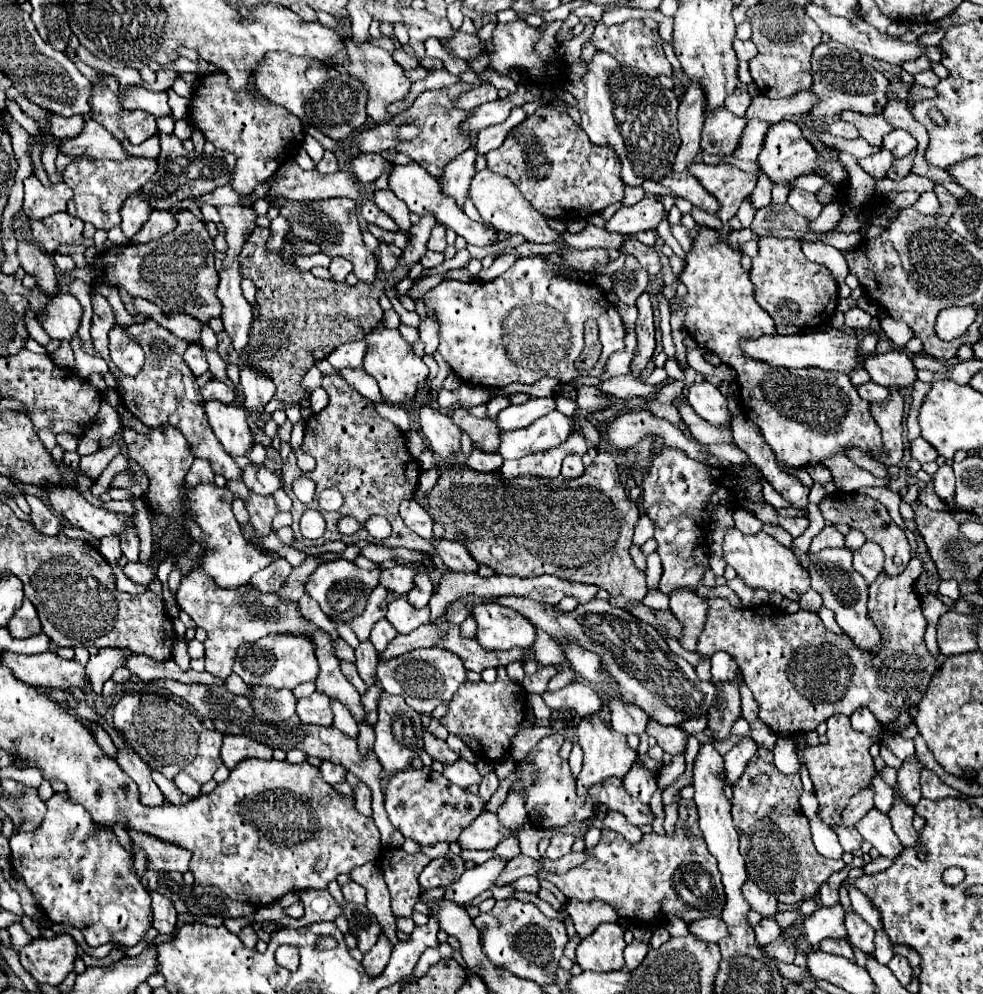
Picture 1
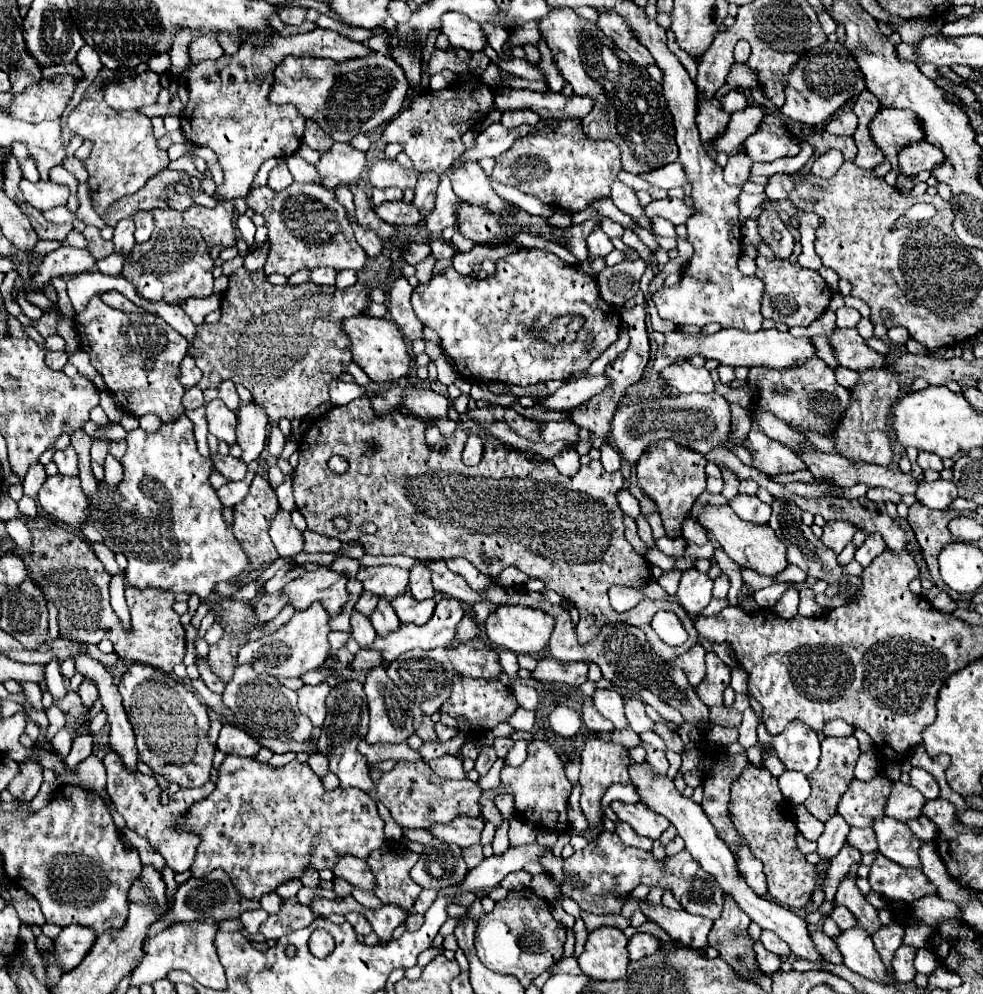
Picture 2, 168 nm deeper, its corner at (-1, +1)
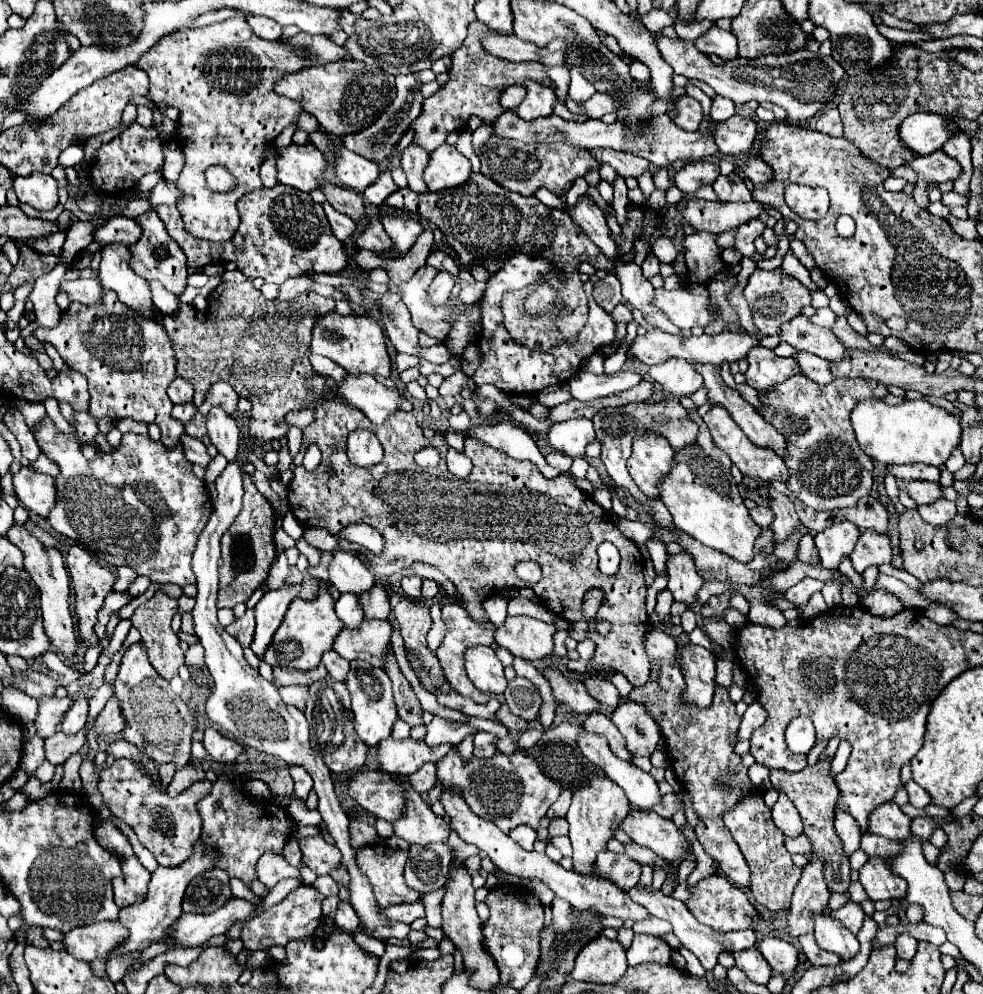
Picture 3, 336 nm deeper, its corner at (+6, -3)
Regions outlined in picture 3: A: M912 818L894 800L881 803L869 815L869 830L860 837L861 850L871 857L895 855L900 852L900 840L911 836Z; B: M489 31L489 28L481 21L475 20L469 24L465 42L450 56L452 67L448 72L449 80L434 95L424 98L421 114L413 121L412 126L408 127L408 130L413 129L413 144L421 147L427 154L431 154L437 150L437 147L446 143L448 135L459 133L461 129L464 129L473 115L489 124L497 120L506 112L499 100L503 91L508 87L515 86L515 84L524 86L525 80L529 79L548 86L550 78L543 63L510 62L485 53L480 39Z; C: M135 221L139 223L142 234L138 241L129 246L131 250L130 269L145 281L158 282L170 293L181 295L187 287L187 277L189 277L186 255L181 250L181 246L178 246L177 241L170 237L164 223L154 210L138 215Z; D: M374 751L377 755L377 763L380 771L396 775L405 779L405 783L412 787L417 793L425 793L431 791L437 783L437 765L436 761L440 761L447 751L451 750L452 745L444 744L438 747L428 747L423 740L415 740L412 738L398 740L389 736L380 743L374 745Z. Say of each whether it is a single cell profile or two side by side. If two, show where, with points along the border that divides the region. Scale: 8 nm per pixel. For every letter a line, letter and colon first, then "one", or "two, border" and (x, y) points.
A: two, border (868, 832), (884, 836), (899, 841)
B: one
C: one
D: two, border (435, 762), (424, 762), (404, 778)

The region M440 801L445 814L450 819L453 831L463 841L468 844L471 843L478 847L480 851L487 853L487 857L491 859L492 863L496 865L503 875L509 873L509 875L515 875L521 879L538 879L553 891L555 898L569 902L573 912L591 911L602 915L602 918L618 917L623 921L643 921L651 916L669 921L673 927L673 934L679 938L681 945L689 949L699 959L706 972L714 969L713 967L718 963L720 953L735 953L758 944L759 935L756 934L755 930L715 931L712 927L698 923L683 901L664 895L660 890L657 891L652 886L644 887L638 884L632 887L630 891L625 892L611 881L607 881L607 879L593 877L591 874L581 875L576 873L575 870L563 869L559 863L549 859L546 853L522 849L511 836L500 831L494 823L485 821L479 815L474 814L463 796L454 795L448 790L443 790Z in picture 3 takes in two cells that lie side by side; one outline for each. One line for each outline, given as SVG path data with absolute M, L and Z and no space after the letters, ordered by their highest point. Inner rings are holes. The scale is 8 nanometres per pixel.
M443 790L440 795L440 801L444 807L444 812L450 819L451 828L459 835L460 839L478 847L480 851L487 853L487 857L496 865L503 875L515 875L521 879L538 879L544 885L547 885L553 891L555 898L562 899L570 903L573 912L591 911L603 917L618 917L623 921L643 921L649 919L652 915L644 910L644 907L630 899L628 892L623 891L611 881L593 877L590 875L581 875L575 870L563 869L559 863L549 859L546 853L537 853L537 851L522 849L517 842L508 834L500 831L494 823L485 821L470 810L469 805L463 799L463 796L454 795L448 790Z
M638 884L632 887L632 889L628 891L628 894L631 900L643 906L644 910L649 912L653 917L669 921L673 927L673 934L679 938L681 945L689 949L689 951L699 959L706 972L710 972L714 969L713 967L718 963L720 953L735 953L736 951L749 949L749 947L754 947L758 944L759 935L756 934L755 930L715 931L712 927L698 923L697 919L694 918L692 912L689 912L689 909L685 906L683 901L678 901L675 897L664 895L660 890L657 891L657 889L654 889L652 886L644 887Z

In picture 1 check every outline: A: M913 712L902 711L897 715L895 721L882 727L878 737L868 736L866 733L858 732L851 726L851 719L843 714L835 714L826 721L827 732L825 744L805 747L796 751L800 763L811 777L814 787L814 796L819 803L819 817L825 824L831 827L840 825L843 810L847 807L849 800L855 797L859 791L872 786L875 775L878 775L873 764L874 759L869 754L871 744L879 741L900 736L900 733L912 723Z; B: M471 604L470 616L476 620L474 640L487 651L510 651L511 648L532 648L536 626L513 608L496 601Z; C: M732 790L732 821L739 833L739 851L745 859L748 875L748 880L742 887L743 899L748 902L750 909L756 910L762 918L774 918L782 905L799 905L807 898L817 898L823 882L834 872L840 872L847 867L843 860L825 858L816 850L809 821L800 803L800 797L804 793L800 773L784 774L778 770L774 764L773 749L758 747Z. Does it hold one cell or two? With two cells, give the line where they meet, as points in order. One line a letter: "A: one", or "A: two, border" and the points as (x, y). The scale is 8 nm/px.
A: one
B: one
C: two, border (748, 879), (751, 879), (761, 889), (770, 893), (781, 905)

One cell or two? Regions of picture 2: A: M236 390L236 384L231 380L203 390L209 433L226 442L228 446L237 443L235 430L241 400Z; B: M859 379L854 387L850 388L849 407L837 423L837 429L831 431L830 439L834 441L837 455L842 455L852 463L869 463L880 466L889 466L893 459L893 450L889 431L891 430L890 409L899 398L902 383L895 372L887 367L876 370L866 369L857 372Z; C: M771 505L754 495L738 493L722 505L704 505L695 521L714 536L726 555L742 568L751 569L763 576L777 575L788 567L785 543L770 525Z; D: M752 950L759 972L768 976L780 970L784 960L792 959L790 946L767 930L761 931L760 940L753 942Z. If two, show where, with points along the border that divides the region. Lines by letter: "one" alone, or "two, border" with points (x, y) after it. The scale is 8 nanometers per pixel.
A: two, border (205, 404), (213, 398), (219, 398), (236, 412)
B: one
C: two, border (727, 502), (744, 520), (766, 524)
D: two, border (760, 940), (766, 948), (783, 960)

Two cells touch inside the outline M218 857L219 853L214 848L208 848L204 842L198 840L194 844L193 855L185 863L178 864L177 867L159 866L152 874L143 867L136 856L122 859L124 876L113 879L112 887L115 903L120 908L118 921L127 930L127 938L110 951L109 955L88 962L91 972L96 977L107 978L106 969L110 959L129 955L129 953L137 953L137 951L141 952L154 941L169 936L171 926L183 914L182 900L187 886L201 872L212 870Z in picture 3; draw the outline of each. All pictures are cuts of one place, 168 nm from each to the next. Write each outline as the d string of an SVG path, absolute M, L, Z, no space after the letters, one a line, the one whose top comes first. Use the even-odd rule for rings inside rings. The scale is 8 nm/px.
M198 840L194 844L193 855L185 863L178 864L177 867L159 866L151 875L145 899L140 903L133 903L133 905L120 908L118 921L127 930L127 938L110 951L109 955L88 962L91 972L96 977L107 978L106 969L110 959L121 957L121 955L129 955L129 953L137 953L137 951L141 952L143 949L147 949L154 941L159 941L159 939L169 936L171 926L183 914L182 900L187 886L201 872L212 870L218 857L219 853L214 848L208 848L204 842Z
M136 856L122 859L121 865L124 876L112 880L114 900L119 908L143 901L152 875Z

